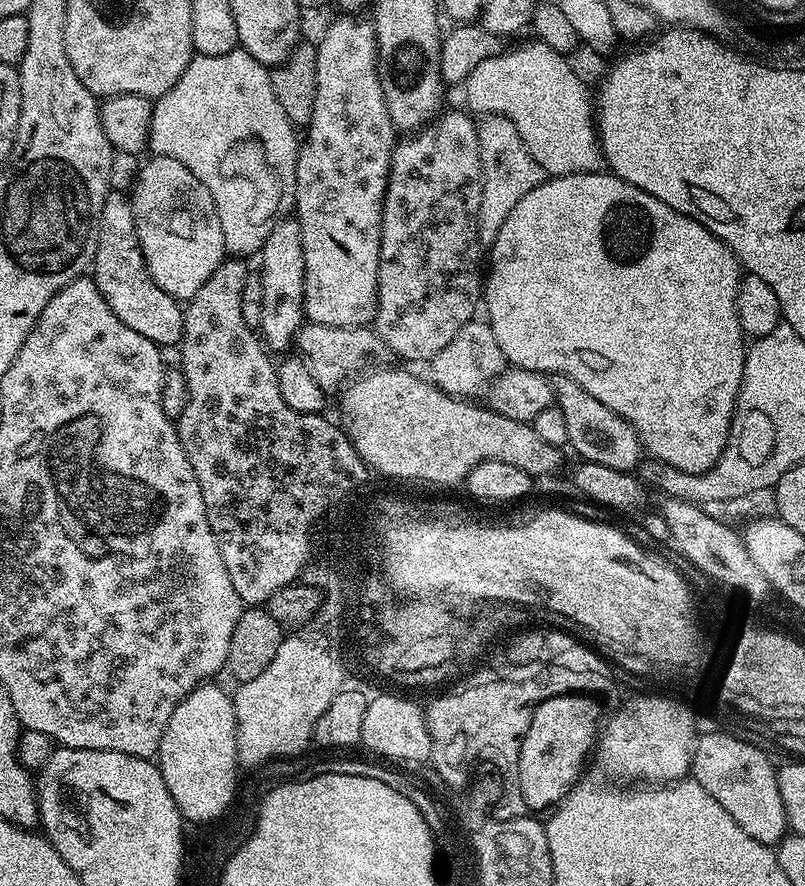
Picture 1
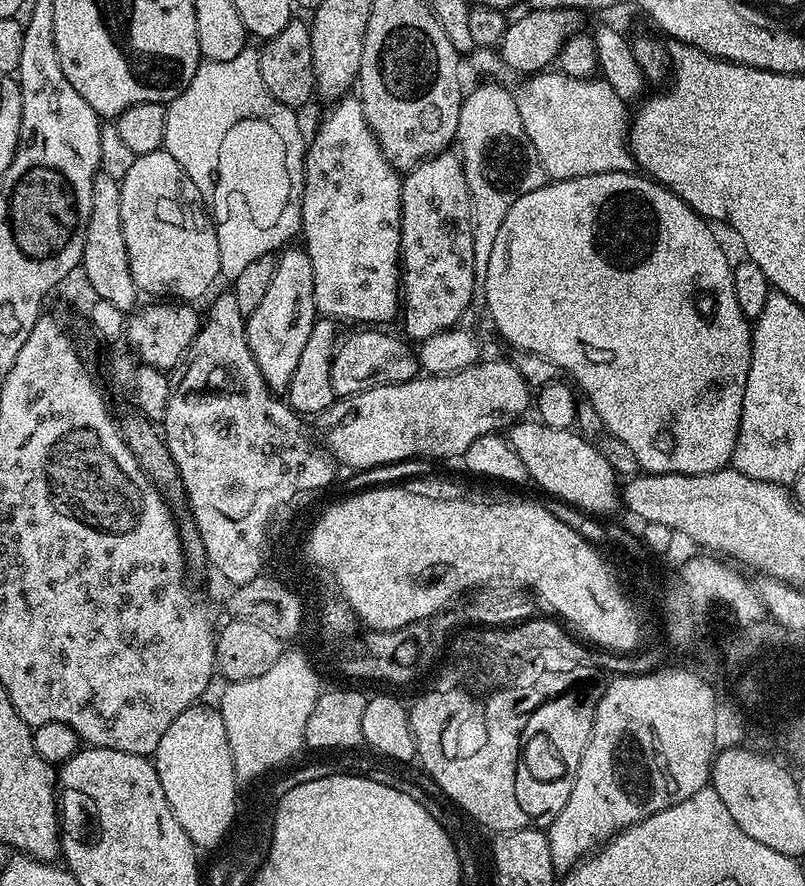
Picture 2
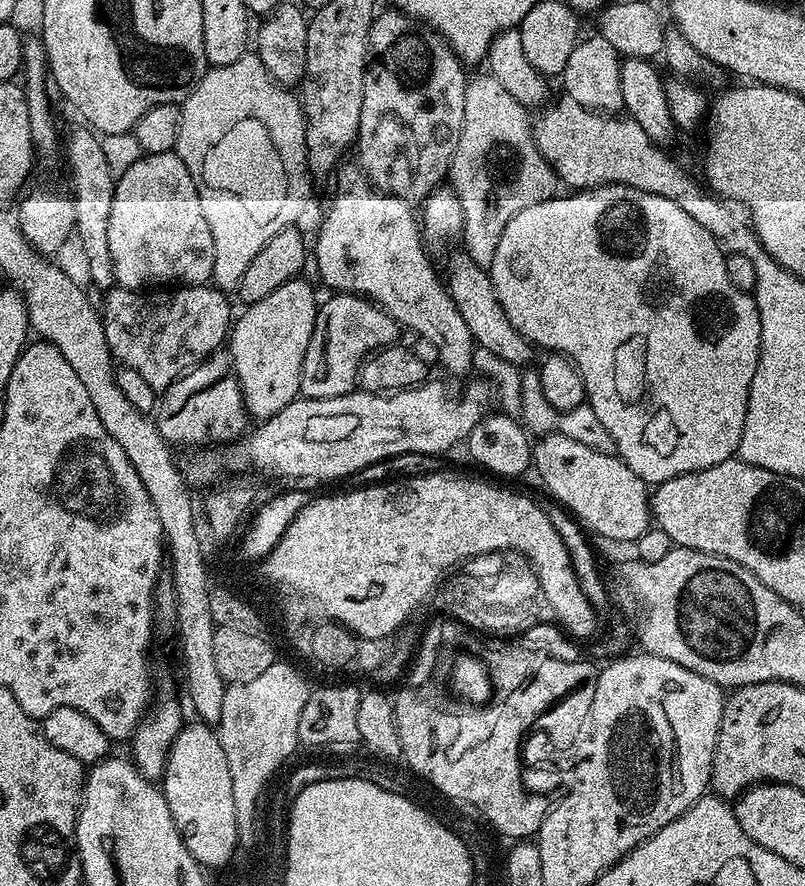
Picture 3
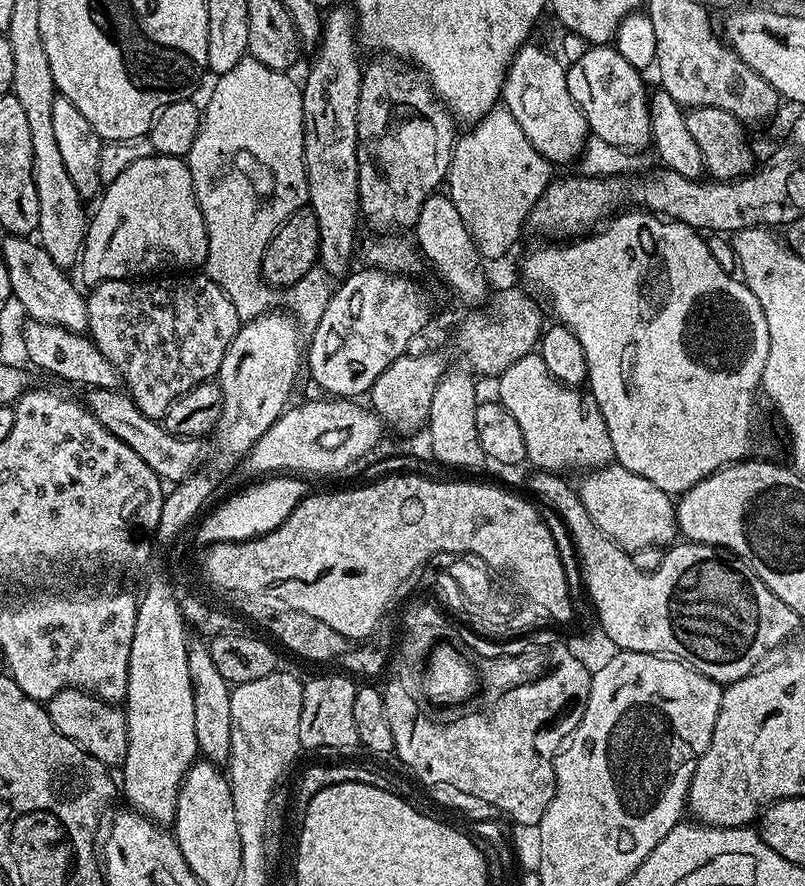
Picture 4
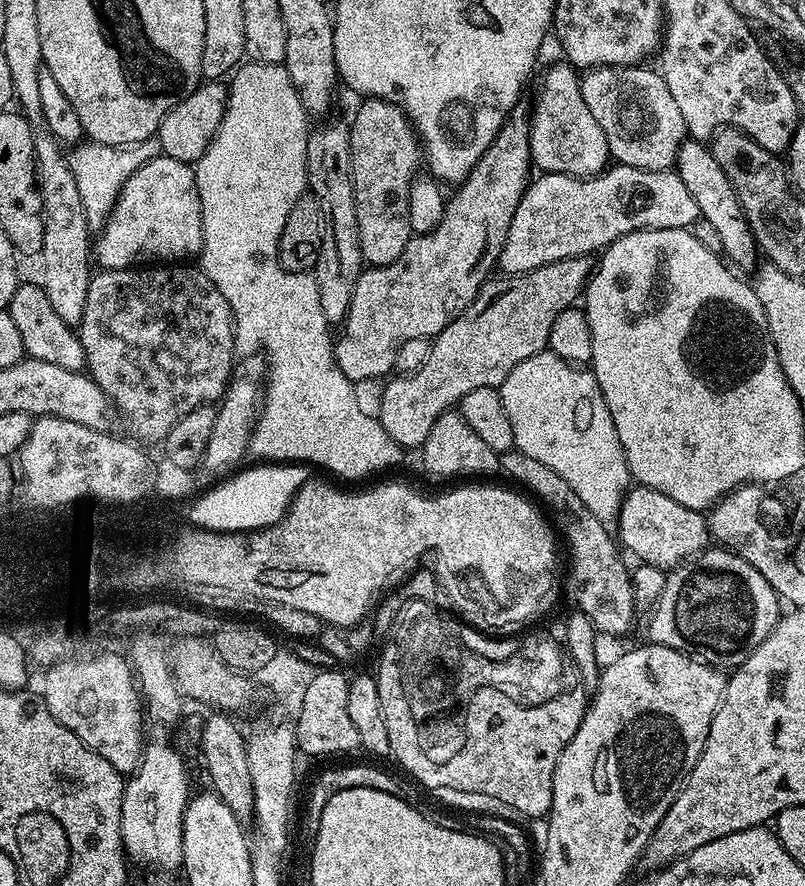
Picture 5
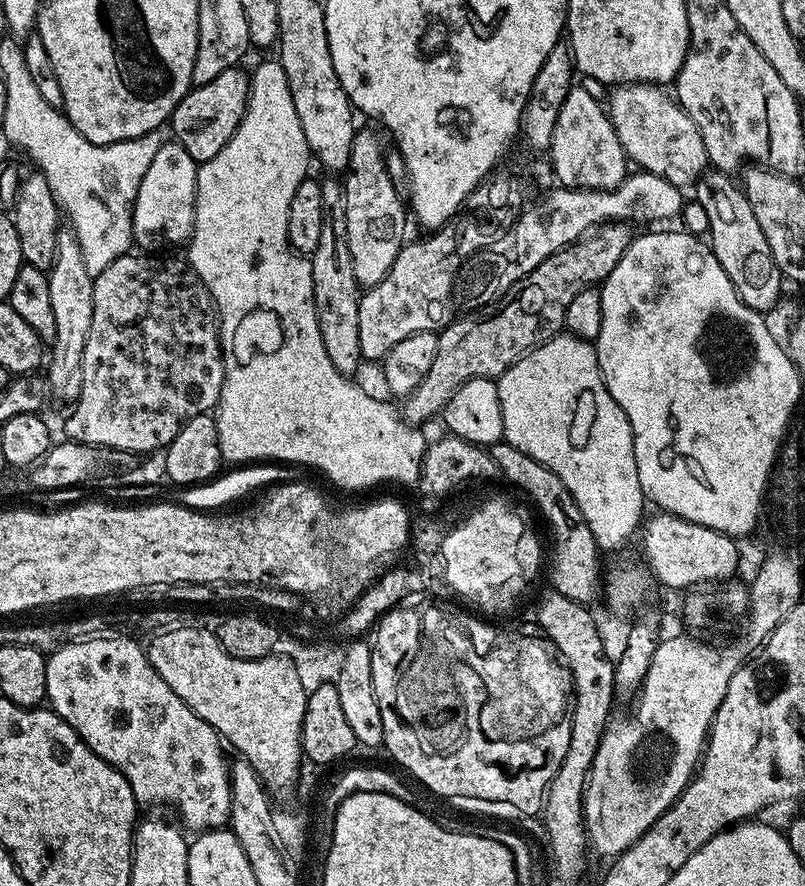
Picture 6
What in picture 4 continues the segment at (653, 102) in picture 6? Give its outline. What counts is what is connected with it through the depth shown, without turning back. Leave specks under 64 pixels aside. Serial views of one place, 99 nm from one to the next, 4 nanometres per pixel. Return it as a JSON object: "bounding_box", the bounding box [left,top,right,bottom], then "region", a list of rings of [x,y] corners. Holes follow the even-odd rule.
{"bounding_box":[567,44,652,154],"region":[[[597,44],[583,50],[573,64],[567,65],[568,89],[586,118],[589,133],[595,139],[610,142],[610,146],[640,154],[652,142],[650,88],[644,85],[642,72],[626,62],[614,46]]]}

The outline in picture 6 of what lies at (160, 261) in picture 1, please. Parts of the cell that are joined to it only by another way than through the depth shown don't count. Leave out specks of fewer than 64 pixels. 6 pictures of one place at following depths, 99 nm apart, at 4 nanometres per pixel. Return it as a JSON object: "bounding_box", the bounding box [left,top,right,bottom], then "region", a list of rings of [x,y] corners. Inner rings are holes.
{"bounding_box":[132,142,197,250],"region":[[[165,142],[154,154],[150,170],[138,186],[138,198],[132,203],[132,239],[144,250],[168,250],[171,244],[187,245],[192,236],[196,213],[197,162],[181,144]]]}

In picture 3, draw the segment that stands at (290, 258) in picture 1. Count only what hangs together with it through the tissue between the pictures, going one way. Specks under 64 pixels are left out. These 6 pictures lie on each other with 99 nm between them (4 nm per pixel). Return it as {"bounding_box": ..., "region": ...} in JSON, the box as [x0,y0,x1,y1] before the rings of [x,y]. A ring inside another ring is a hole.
{"bounding_box":[226,278,318,422],"region":[[[295,278],[261,301],[247,305],[245,312],[235,317],[226,348],[249,417],[260,422],[268,420],[300,396],[302,358],[306,358],[310,334],[314,334],[317,307],[318,299],[311,286],[304,278]]]}

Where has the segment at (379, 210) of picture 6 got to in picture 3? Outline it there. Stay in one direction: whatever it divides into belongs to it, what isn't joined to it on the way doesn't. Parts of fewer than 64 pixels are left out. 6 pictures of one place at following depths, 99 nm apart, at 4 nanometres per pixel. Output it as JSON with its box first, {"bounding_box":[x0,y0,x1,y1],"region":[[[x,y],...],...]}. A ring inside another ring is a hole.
{"bounding_box":[358,11,466,202],"region":[[[387,11],[373,19],[368,35],[358,167],[376,191],[422,202],[445,183],[458,148],[465,117],[466,68],[444,37],[405,12]]]}

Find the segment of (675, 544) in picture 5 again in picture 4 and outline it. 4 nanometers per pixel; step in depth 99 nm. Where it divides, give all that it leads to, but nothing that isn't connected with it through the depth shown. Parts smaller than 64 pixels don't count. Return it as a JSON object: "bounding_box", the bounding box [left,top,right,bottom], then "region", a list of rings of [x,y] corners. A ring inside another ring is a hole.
{"bounding_box":[578,462,677,554],"region":[[[615,462],[609,464],[607,468],[589,473],[587,476],[589,477],[586,480],[578,484],[582,506],[586,506],[586,510],[590,510],[590,518],[594,518],[594,522],[598,522],[598,530],[605,532],[619,548],[631,554],[647,548],[664,548],[677,539],[676,505],[673,497],[658,486],[654,486],[654,482],[650,482],[650,478],[642,478],[642,474],[634,474]]]}

